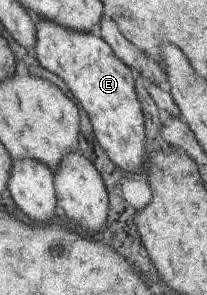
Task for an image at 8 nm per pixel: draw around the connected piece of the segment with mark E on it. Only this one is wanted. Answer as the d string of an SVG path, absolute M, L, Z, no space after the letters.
M39 17L34 20L37 30L34 52L40 64L69 84L71 97L89 114L94 134L112 162L131 174L141 172L146 158L146 126L130 66L116 56L110 44L91 31L66 28Z

